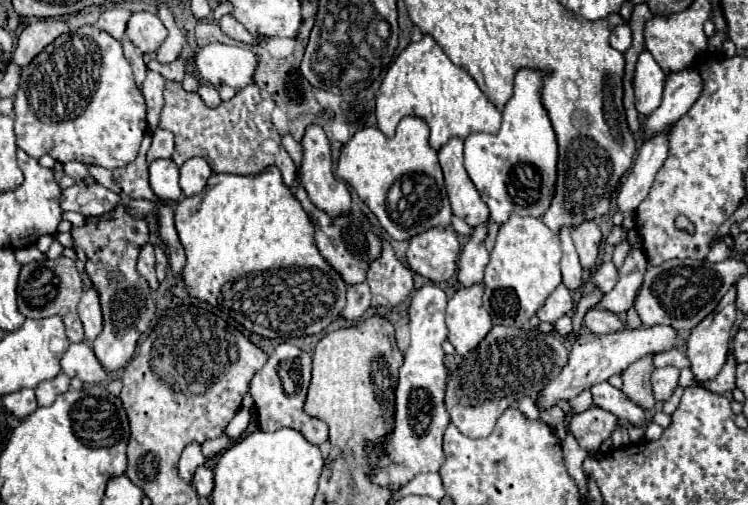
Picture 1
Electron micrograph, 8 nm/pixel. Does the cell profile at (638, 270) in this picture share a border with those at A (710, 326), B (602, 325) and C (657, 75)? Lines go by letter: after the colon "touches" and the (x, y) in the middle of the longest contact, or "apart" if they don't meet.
A: apart
B: touches (609, 311)
C: apart

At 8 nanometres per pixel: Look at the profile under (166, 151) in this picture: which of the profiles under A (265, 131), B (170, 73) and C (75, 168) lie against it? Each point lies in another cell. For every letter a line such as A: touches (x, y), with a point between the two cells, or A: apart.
A: touches (174, 138)
B: apart
C: apart

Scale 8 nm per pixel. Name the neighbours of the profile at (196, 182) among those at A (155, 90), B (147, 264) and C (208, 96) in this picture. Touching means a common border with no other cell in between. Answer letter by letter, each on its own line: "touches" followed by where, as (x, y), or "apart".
A: apart
B: apart
C: apart

